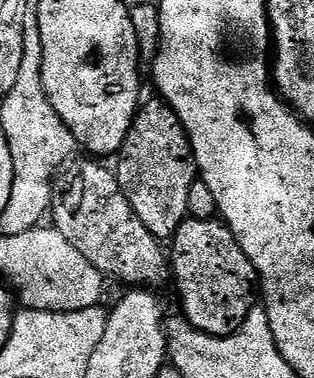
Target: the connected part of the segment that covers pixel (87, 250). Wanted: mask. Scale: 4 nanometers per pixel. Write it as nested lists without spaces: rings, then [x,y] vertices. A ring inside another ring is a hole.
[[[74,158],[64,165],[53,178],[53,202],[51,205],[51,224],[56,228],[91,266],[95,266],[106,277],[114,276],[117,280],[129,284],[125,286],[141,286],[150,280],[153,284],[161,284],[171,276],[171,260],[161,249],[162,241],[139,222],[139,214],[131,206],[129,197],[125,195],[125,189],[122,188],[118,173],[112,167],[104,168],[104,163],[98,162],[93,158]]]

